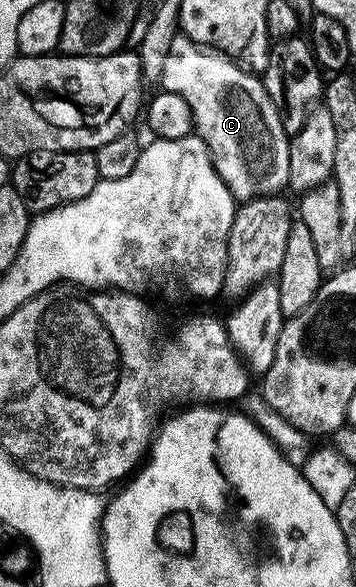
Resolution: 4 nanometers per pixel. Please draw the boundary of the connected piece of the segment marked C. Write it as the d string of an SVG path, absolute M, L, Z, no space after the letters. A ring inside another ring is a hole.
M177 33L174 41L170 41L170 53L166 53L166 65L158 83L163 90L181 95L186 105L190 105L195 134L208 146L208 154L216 165L216 171L228 186L233 199L247 201L256 199L259 195L283 192L288 187L290 137L282 129L282 121L266 93L263 82L253 72L228 56L213 53L193 43L187 35Z

